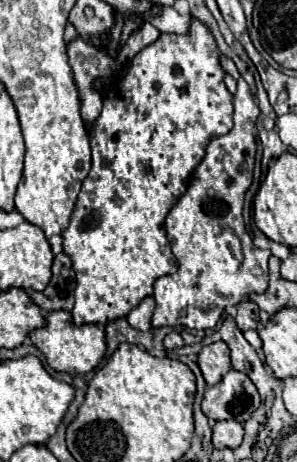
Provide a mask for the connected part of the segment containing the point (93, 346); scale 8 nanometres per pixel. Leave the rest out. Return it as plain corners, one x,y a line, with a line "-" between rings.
56,310
46,314
46,324
38,330
30,332
30,340
34,346
44,354
48,366
56,372
68,372
68,374
86,374
94,370
104,352
106,352
106,336
104,328
96,324
84,324
84,326
74,326
70,312
66,310

